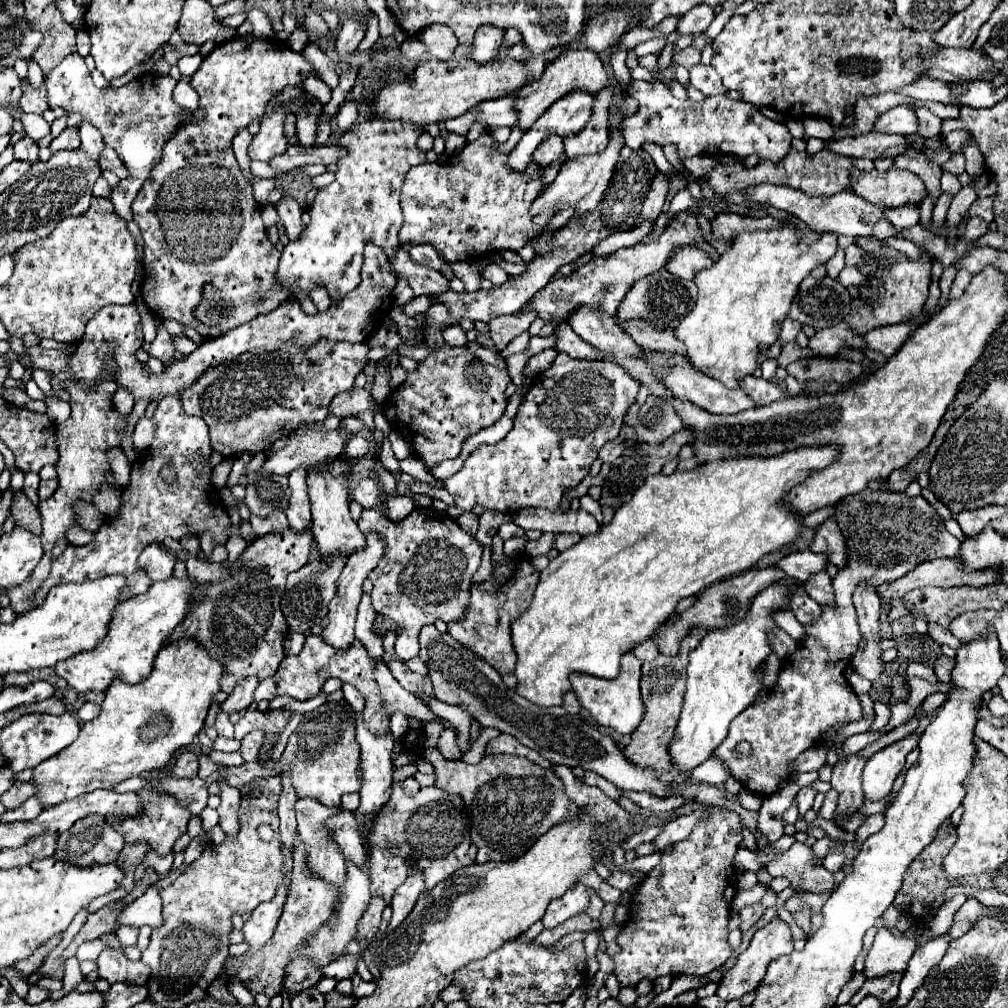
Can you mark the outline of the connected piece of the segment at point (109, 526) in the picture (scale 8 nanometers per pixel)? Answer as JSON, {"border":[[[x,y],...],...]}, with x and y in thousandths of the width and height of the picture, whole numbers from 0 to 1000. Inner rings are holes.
{"border":[[[161,395],[151,415],[155,423],[153,437],[147,446],[143,446],[131,460],[129,480],[121,486],[121,500],[117,514],[105,514],[97,528],[93,528],[93,538],[85,542],[67,542],[60,554],[52,558],[50,571],[34,587],[32,599],[40,601],[52,581],[63,577],[81,577],[101,571],[121,569],[125,571],[125,583],[119,587],[119,597],[147,587],[151,575],[145,571],[143,563],[137,563],[137,552],[147,540],[159,540],[163,534],[181,536],[185,532],[200,532],[208,528],[214,540],[226,538],[228,514],[220,498],[210,490],[210,462],[208,462],[208,433],[204,419],[194,413],[187,413],[181,405],[179,395]],[[171,460],[175,466],[175,476],[165,478],[159,472],[159,464]]]}

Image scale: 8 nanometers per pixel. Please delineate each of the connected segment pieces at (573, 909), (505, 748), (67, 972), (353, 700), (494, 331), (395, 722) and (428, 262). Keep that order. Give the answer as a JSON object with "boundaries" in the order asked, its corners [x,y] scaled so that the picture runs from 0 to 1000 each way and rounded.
{"boundaries":[[[[569,877],[558,891],[552,891],[544,897],[542,907],[538,909],[536,915],[540,917],[540,921],[552,921],[565,909],[579,905],[583,897],[585,897],[583,881],[579,877]]],[[[498,727],[493,732],[487,734],[485,742],[481,743],[481,749],[495,747],[521,751],[538,762],[548,762],[550,760],[548,756],[538,752],[534,745],[521,741],[512,732],[502,727]]],[[[75,950],[65,952],[65,954],[63,954],[63,970],[62,970],[62,974],[63,974],[63,980],[62,980],[63,986],[71,984],[71,982],[75,980],[75,976],[81,974],[81,972],[83,972],[83,968],[81,968],[81,964],[79,964],[77,952],[75,952]]],[[[341,679],[339,685],[341,685],[341,692],[345,694],[345,698],[347,698],[353,706],[357,706],[357,704],[361,702],[361,692],[359,692],[359,688],[357,688],[351,681],[345,681],[345,679]]],[[[528,308],[522,310],[514,310],[514,312],[506,312],[506,313],[496,313],[496,315],[488,315],[486,319],[486,335],[490,337],[490,343],[494,347],[494,351],[518,329],[522,329],[526,325],[526,321],[530,319],[532,312],[528,312]]],[[[393,705],[387,715],[387,725],[392,734],[397,734],[401,731],[406,722],[406,715],[403,709]]],[[[423,242],[423,244],[411,244],[409,250],[407,250],[407,256],[409,256],[411,260],[421,262],[421,264],[427,264],[427,266],[431,266],[431,268],[437,268],[437,264],[440,262],[440,258],[435,256],[433,248],[431,248],[429,244],[425,244],[425,242]]]]}

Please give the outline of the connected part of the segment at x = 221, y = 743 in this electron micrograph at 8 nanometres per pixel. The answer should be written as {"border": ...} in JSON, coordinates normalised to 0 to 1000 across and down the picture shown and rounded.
{"border":[[[214,732],[212,734],[212,744],[218,744],[218,746],[234,746],[238,744],[238,736],[236,734],[226,734],[226,732]]]}

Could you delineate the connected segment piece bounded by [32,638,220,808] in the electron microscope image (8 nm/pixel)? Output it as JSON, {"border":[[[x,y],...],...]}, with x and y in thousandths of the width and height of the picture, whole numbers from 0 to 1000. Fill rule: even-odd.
{"border":[[[187,633],[163,641],[153,655],[149,671],[143,673],[139,679],[111,677],[99,700],[101,702],[99,710],[81,720],[75,736],[71,736],[60,748],[44,754],[32,764],[34,766],[32,778],[36,782],[36,790],[40,792],[42,802],[60,798],[63,794],[75,792],[95,782],[113,782],[117,776],[127,774],[131,770],[139,770],[141,766],[167,762],[173,746],[183,740],[188,740],[192,730],[202,722],[202,714],[208,704],[208,694],[218,685],[216,677],[218,677],[216,657],[210,657],[210,653],[206,653],[206,647],[194,641],[194,637]]]}

